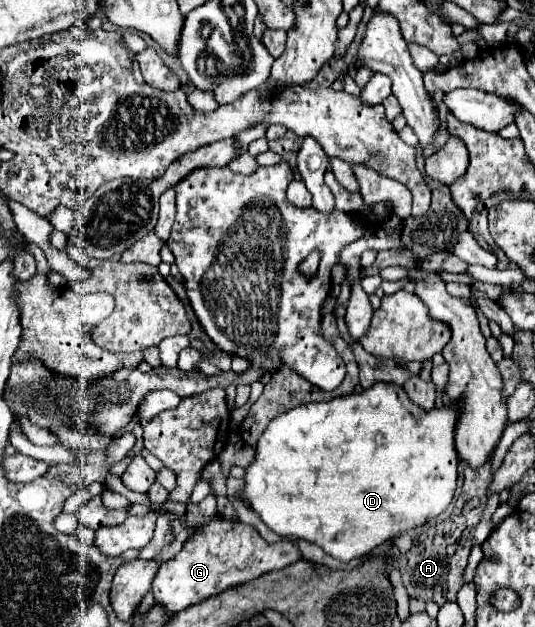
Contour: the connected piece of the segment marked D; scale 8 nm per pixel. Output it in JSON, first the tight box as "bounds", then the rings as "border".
{"bounds":[243,385,459,561],"border":[[[373,385],[367,391],[343,395],[343,397],[325,401],[325,403],[299,405],[299,407],[275,417],[267,425],[265,433],[261,435],[261,439],[257,443],[255,463],[247,467],[243,497],[259,513],[259,517],[265,521],[265,525],[269,529],[273,529],[277,535],[311,541],[311,543],[323,547],[329,555],[333,555],[339,561],[351,561],[351,559],[369,555],[375,547],[389,541],[391,537],[397,537],[397,535],[401,535],[409,529],[415,529],[415,527],[423,525],[425,521],[437,517],[451,503],[455,487],[457,487],[457,465],[459,465],[459,457],[457,457],[457,449],[455,449],[457,419],[459,419],[459,405],[457,403],[443,405],[441,409],[433,407],[431,411],[425,411],[425,409],[415,407],[415,403],[407,397],[405,389],[399,389],[399,385]]]}

